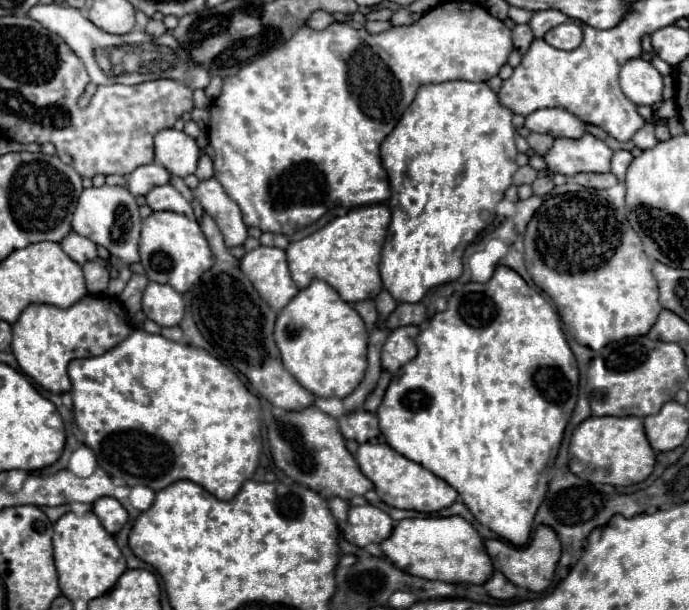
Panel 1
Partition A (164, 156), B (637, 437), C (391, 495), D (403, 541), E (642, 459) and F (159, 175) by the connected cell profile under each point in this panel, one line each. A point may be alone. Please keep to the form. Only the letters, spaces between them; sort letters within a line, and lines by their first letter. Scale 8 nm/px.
A
B E
C
D
F

